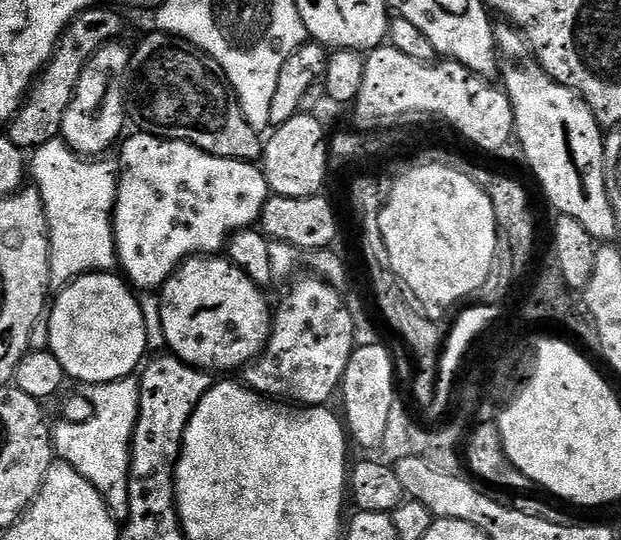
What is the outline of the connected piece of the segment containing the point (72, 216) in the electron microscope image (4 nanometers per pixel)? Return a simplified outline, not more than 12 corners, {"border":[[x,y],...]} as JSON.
{"border":[[59,138],[28,172],[61,290],[119,267],[120,168]]}

